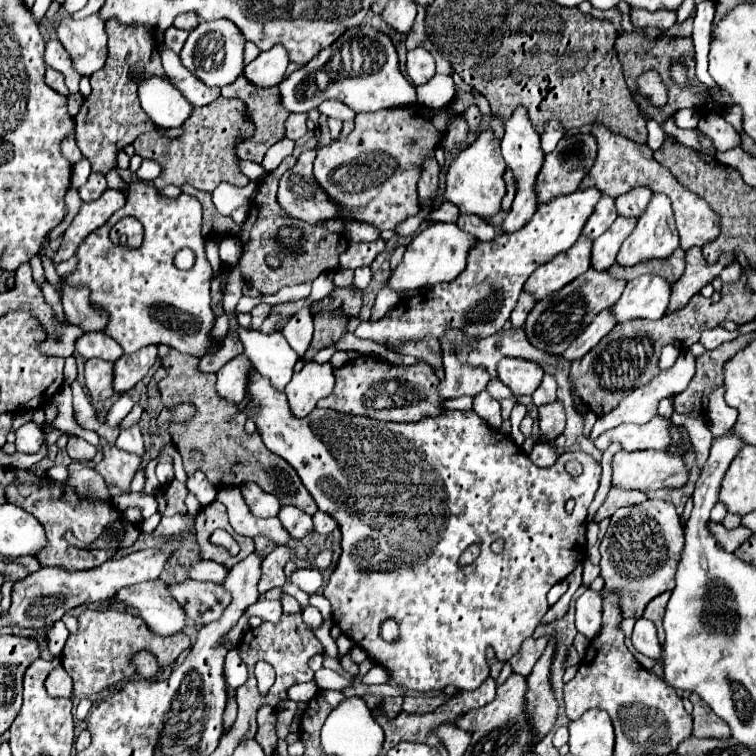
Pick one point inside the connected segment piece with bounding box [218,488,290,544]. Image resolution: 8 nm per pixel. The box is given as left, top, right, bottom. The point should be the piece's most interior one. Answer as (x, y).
(241, 519)

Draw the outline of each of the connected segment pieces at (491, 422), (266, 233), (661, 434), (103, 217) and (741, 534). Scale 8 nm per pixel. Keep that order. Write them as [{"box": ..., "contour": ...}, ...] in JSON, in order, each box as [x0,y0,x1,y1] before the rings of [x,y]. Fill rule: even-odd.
[{"box":[472,392,502,428],"contour":[[[488,392],[478,394],[478,396],[474,398],[472,408],[474,408],[474,412],[476,412],[480,418],[486,420],[486,424],[488,424],[490,428],[500,428],[500,422],[502,422],[502,418],[500,418],[500,404],[498,404],[498,400],[494,400]]]},{"box":[236,158,348,294],"contour":[[[286,158],[272,174],[268,174],[254,194],[254,200],[250,202],[250,216],[248,220],[236,228],[238,238],[244,244],[244,256],[240,258],[242,278],[252,284],[262,294],[274,294],[282,286],[312,282],[312,278],[318,278],[322,272],[332,272],[338,266],[338,256],[344,250],[342,246],[348,246],[348,238],[338,232],[330,232],[326,228],[308,226],[302,220],[290,218],[276,202],[276,190],[280,176],[296,164],[296,158]],[[266,254],[278,256],[284,264],[282,268],[268,268],[264,258]]]},{"box":[594,416,672,452],"contour":[[[656,416],[648,424],[622,424],[614,430],[600,434],[594,440],[594,446],[606,450],[612,442],[622,444],[622,450],[636,452],[636,450],[666,450],[670,444],[668,426],[672,422],[668,418]]]},{"box":[52,190,124,264],"contour":[[[106,190],[98,200],[92,202],[84,202],[78,216],[74,218],[74,222],[70,224],[70,228],[64,232],[62,244],[58,248],[58,252],[54,254],[52,262],[60,264],[68,258],[72,258],[76,254],[78,244],[96,228],[100,228],[102,224],[106,224],[110,220],[110,216],[120,210],[124,206],[124,194],[120,194],[118,190]]]},{"box":[708,524,752,552],"contour":[[[708,524],[708,530],[714,534],[714,538],[724,546],[726,552],[734,552],[744,540],[748,540],[752,536],[752,532],[744,526],[738,526],[738,530],[726,530],[722,524]]]}]

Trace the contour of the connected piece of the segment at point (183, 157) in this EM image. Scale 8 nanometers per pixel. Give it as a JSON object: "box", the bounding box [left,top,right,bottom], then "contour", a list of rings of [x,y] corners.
{"box":[134,98,254,192],"contour":[[[216,98],[212,104],[194,108],[190,118],[182,126],[180,138],[164,138],[156,130],[140,134],[134,140],[134,150],[138,156],[156,160],[162,166],[160,176],[152,182],[156,188],[164,188],[168,184],[182,186],[190,184],[198,190],[212,192],[218,182],[230,182],[234,186],[246,186],[250,180],[238,168],[236,144],[242,138],[248,138],[254,132],[254,124],[244,116],[244,104],[236,98]]]}

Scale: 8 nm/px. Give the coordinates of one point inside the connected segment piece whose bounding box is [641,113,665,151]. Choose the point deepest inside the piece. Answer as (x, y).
(656, 136)

